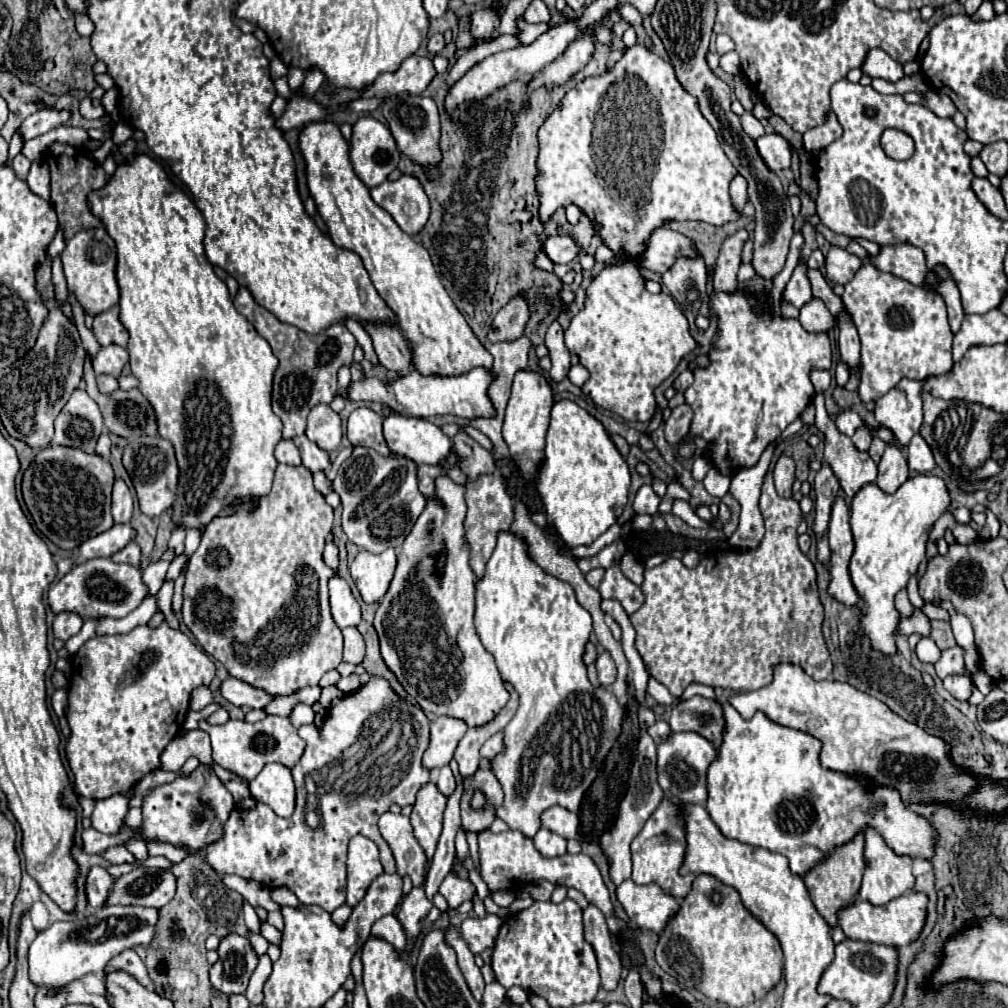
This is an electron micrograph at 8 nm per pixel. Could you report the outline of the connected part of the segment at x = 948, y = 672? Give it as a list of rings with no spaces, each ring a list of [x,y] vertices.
[[[953,646],[943,650],[939,662],[935,664],[935,672],[939,678],[953,676],[953,674],[965,674],[965,652],[961,646]]]

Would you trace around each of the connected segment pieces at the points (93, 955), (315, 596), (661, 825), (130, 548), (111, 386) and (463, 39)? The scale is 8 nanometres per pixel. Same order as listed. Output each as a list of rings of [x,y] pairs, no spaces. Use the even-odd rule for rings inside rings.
[[[109,906],[97,910],[89,918],[73,922],[55,922],[39,932],[29,948],[29,978],[37,986],[45,986],[49,994],[79,980],[87,974],[103,972],[107,962],[137,944],[149,944],[153,938],[153,924],[157,920],[155,908],[143,906]]]
[[[279,464],[277,472],[275,472],[273,488],[267,496],[257,498],[257,502],[253,502],[253,498],[241,498],[237,504],[233,504],[233,514],[215,516],[205,526],[201,544],[195,550],[195,554],[189,558],[189,566],[187,566],[187,580],[185,580],[185,588],[183,588],[183,620],[185,620],[187,628],[191,630],[191,634],[197,638],[197,642],[201,644],[201,648],[207,654],[211,654],[215,660],[219,660],[233,678],[239,678],[255,688],[267,690],[267,694],[285,696],[285,694],[297,692],[299,688],[317,686],[325,672],[329,672],[341,664],[343,636],[341,636],[339,626],[335,626],[335,620],[329,610],[329,598],[327,598],[327,580],[335,574],[335,570],[327,568],[323,562],[325,536],[331,532],[331,526],[333,526],[333,508],[325,502],[323,494],[313,486],[311,472],[303,464],[301,466]]]
[[[669,796],[661,800],[657,810],[645,822],[643,830],[635,836],[631,844],[633,854],[633,876],[631,880],[637,884],[657,882],[667,894],[683,900],[691,890],[691,882],[695,874],[679,874],[679,866],[683,864],[683,854],[687,852],[687,834],[685,834],[685,810],[683,802],[673,802]]]
[[[129,542],[123,550],[115,552],[111,556],[113,562],[125,562],[125,564],[131,564],[131,566],[139,566],[139,560],[141,560],[141,550],[135,542]]]
[[[97,376],[97,384],[103,394],[111,394],[113,390],[119,388],[119,382],[115,376]]]
[[[463,18],[461,24],[459,24],[459,38],[455,40],[455,44],[457,44],[459,48],[463,48],[463,46],[473,46],[473,36],[467,32],[467,18]]]

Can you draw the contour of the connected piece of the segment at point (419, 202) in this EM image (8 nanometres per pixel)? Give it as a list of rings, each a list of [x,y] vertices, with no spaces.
[[[403,174],[399,180],[387,180],[371,190],[371,198],[387,210],[403,232],[419,234],[427,224],[431,204],[421,180],[413,174]]]

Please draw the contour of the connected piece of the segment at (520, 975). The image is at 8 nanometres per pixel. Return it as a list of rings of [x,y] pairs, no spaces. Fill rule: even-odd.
[[[569,898],[561,904],[535,902],[531,908],[507,918],[495,940],[491,966],[499,984],[505,988],[521,986],[539,994],[551,1006],[593,1002],[599,990],[597,960],[591,944],[583,938],[581,908]]]

